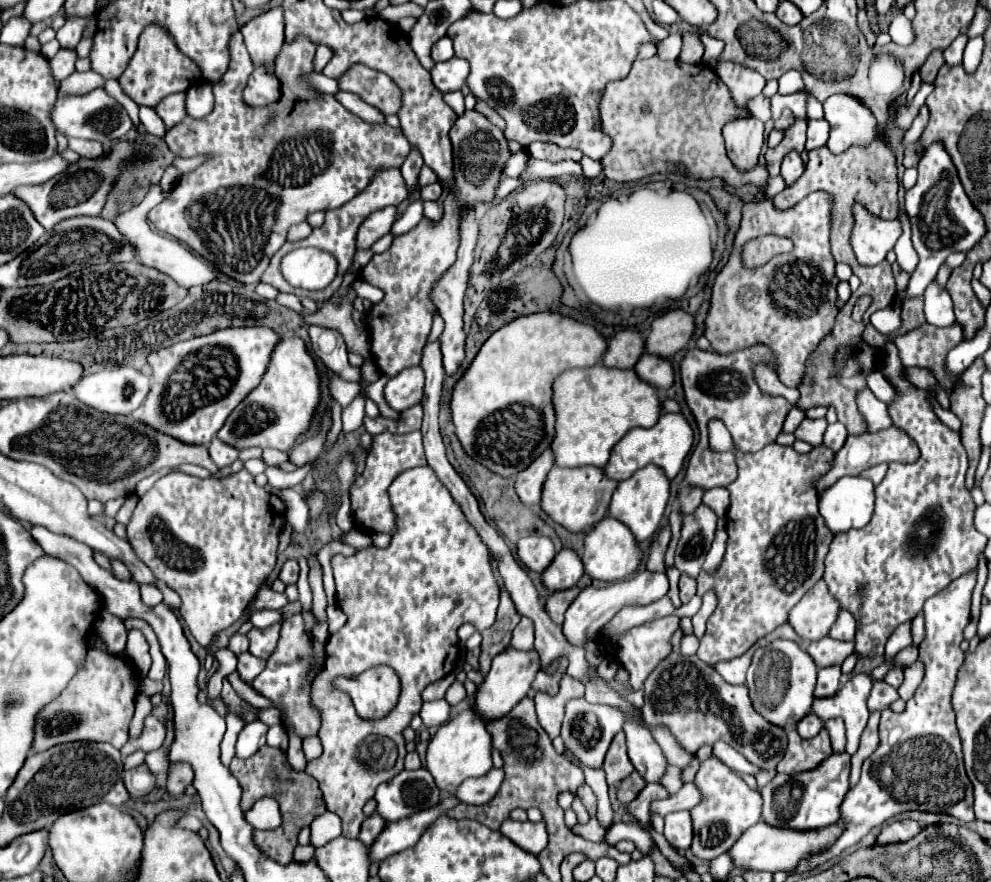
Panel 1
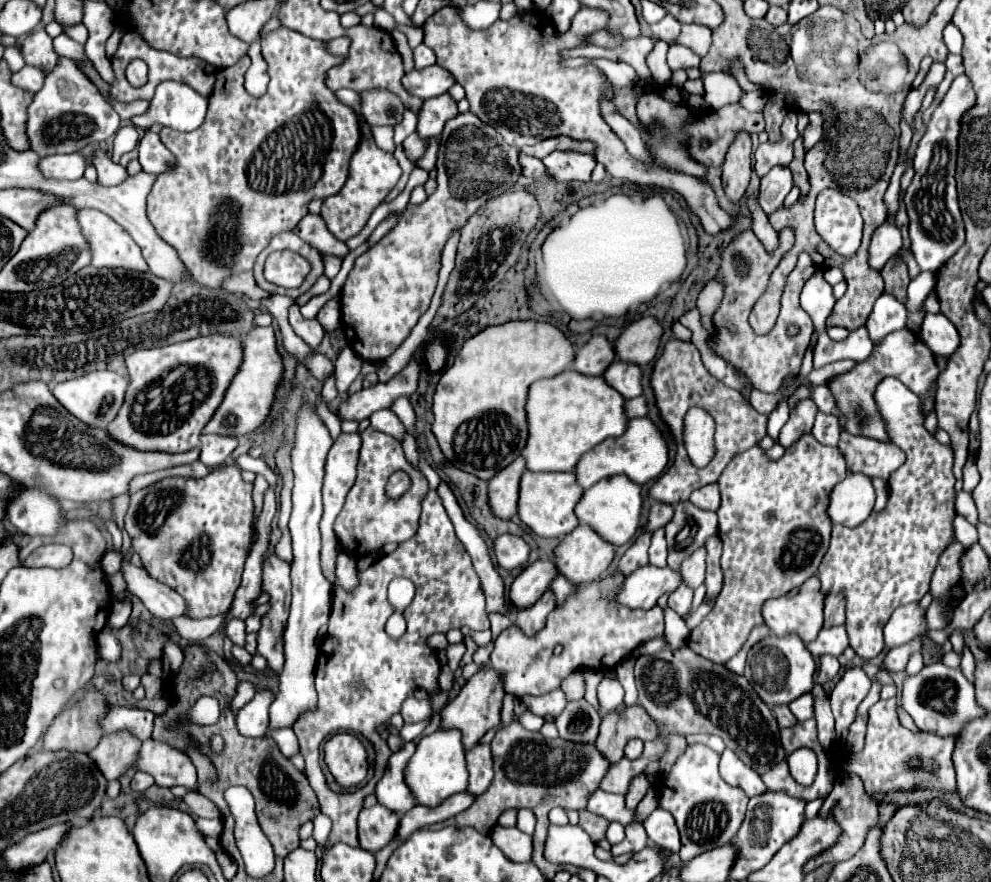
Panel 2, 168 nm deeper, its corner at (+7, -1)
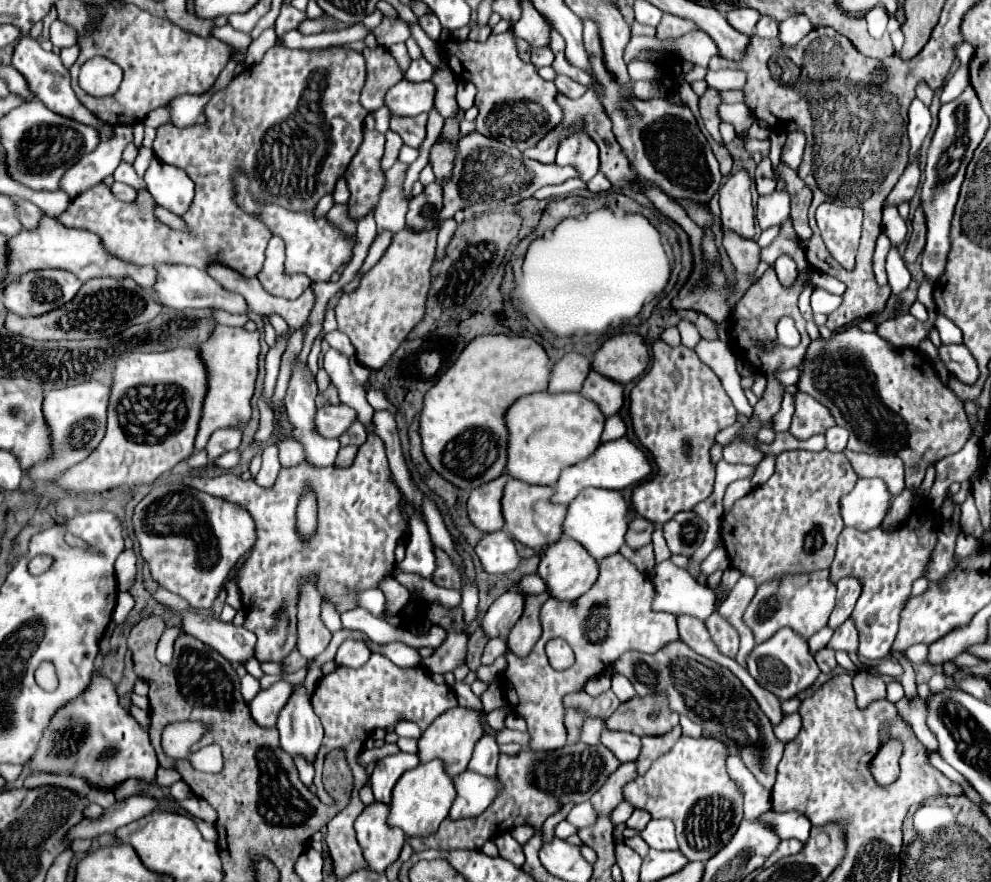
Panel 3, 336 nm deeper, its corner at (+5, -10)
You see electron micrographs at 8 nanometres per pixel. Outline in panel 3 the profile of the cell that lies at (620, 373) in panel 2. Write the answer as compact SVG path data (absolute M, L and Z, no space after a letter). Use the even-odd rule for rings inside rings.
M591 371L591 375L585 379L581 395L599 403L605 417L619 413L623 407L623 385L605 375L599 375L597 371Z

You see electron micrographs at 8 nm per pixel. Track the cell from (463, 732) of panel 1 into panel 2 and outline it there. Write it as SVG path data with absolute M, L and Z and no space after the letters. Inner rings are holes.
M435 730L433 734L423 736L417 744L417 752L405 768L405 780L409 788L413 788L415 804L429 808L435 808L445 798L467 790L467 778L469 772L465 762L465 750L461 746L461 732L457 730Z

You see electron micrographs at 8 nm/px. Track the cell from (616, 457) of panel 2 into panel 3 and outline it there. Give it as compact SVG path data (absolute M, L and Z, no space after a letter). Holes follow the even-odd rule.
M625 435L621 439L603 443L599 447L599 451L595 451L595 455L591 455L591 459L585 459L583 463L577 463L577 465L571 465L571 467L563 469L563 475L559 477L559 483L555 485L555 489L557 489L555 503L569 505L587 487L603 487L603 489L635 487L635 485L647 481L651 475L653 475L651 459L647 457L647 453L643 449L633 445L629 441L629 437Z

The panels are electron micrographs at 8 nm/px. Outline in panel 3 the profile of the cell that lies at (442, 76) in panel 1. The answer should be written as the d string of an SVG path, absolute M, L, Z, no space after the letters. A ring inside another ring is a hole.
M399 81L391 87L385 95L385 105L391 109L393 115L419 115L429 113L435 103L435 85L431 81L413 83L413 81Z

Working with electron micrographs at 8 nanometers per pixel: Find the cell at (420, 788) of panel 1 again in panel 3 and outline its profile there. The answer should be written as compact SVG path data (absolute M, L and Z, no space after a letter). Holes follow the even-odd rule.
M397 753L397 755L389 755L377 761L371 775L371 789L373 789L375 799L389 805L393 787L399 781L399 777L417 765L419 765L417 753Z

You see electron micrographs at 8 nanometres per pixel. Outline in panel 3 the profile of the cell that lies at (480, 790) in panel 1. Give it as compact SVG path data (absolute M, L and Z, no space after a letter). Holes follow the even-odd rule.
M485 735L475 745L475 751L473 751L473 757L469 761L467 771L479 773L479 775L485 775L485 777L491 777L497 771L497 761L499 761L497 741L495 741L493 735Z

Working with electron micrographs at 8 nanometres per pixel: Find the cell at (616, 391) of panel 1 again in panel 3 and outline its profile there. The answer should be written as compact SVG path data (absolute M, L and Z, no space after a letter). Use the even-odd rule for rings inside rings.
M531 393L517 399L507 411L507 427L511 431L511 451L507 461L507 471L513 479L531 485L553 485L557 483L563 467L571 467L579 461L591 457L601 445L601 433L605 427L605 415L597 403L585 399L581 393Z

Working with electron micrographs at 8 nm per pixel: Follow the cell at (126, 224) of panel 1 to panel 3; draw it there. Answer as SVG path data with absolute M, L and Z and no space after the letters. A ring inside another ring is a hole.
M51 217L41 219L37 231L23 229L19 235L11 237L11 267L7 271L7 279L3 285L11 283L19 275L33 269L69 269L75 271L75 275L79 275L81 281L89 281L93 277L117 277L117 279L129 277L147 289L155 283L155 271L151 267L137 267L129 261L123 261L103 247L99 235L93 235L91 231L85 229L67 227Z

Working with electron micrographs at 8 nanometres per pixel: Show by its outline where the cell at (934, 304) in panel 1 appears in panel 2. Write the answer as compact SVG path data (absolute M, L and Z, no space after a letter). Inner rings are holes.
M941 312L925 316L919 338L933 350L933 354L943 356L943 358L949 358L961 344L957 328Z

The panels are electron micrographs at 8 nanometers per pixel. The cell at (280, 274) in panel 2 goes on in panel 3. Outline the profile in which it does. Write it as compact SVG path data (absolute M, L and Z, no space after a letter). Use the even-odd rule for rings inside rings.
M245 175L235 177L235 187L237 187L237 203L241 207L245 207L245 211L259 213L263 223L271 229L271 233L285 241L285 245L287 245L286 273L291 275L305 273L313 281L317 279L317 281L327 282L343 263L348 263L349 259L352 259L355 241L345 239L341 231L337 231L335 227L331 227L327 223L327 219L315 219L313 213L287 211L279 205L267 205L267 207L257 205L251 191L247 189L247 177Z

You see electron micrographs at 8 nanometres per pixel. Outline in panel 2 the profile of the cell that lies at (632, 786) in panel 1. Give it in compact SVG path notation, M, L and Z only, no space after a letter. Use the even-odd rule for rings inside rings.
M639 774L633 782L631 782L631 786L629 786L629 792L627 792L627 796L625 796L626 807L631 810L635 810L637 808L637 804L643 800L643 796L647 794L647 790L649 790L649 780L647 780L647 776L645 774Z

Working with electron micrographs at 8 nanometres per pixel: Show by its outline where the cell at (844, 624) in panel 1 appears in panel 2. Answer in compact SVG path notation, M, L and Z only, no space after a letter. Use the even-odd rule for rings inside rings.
M831 594L825 600L825 624L823 628L831 628L837 624L845 624L845 596Z

